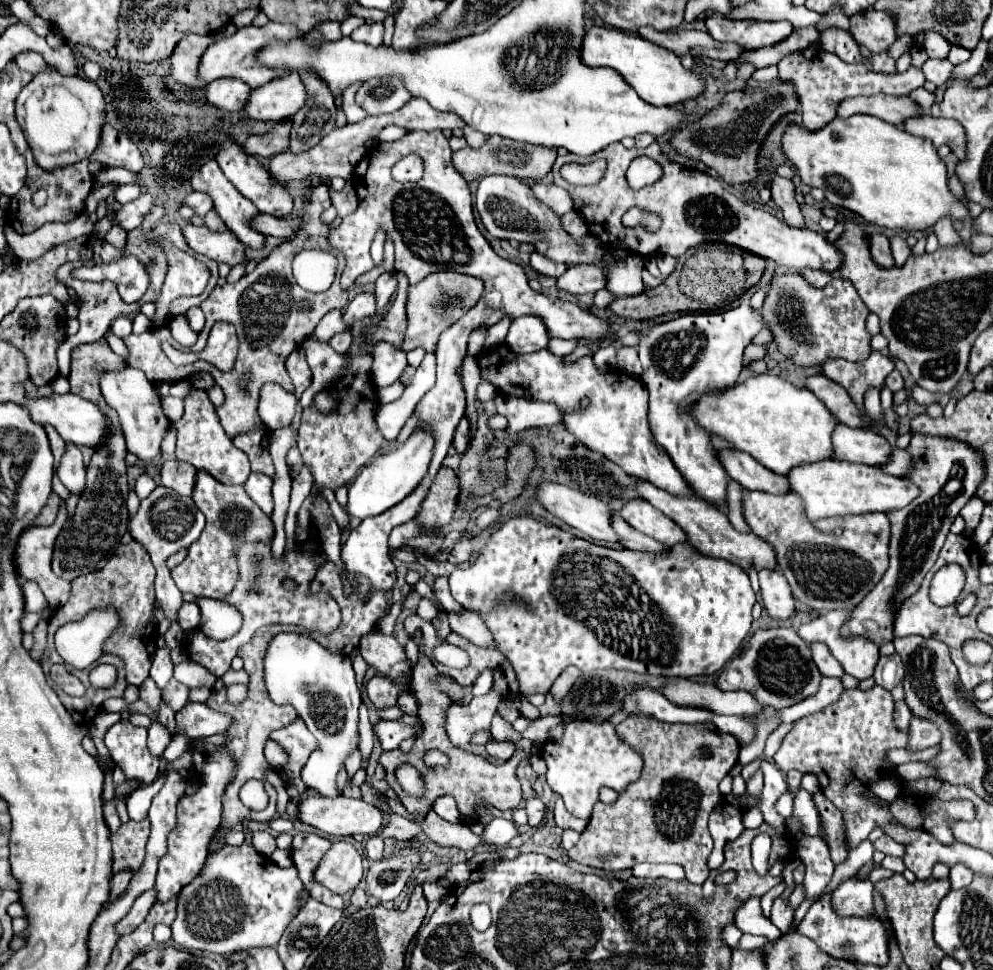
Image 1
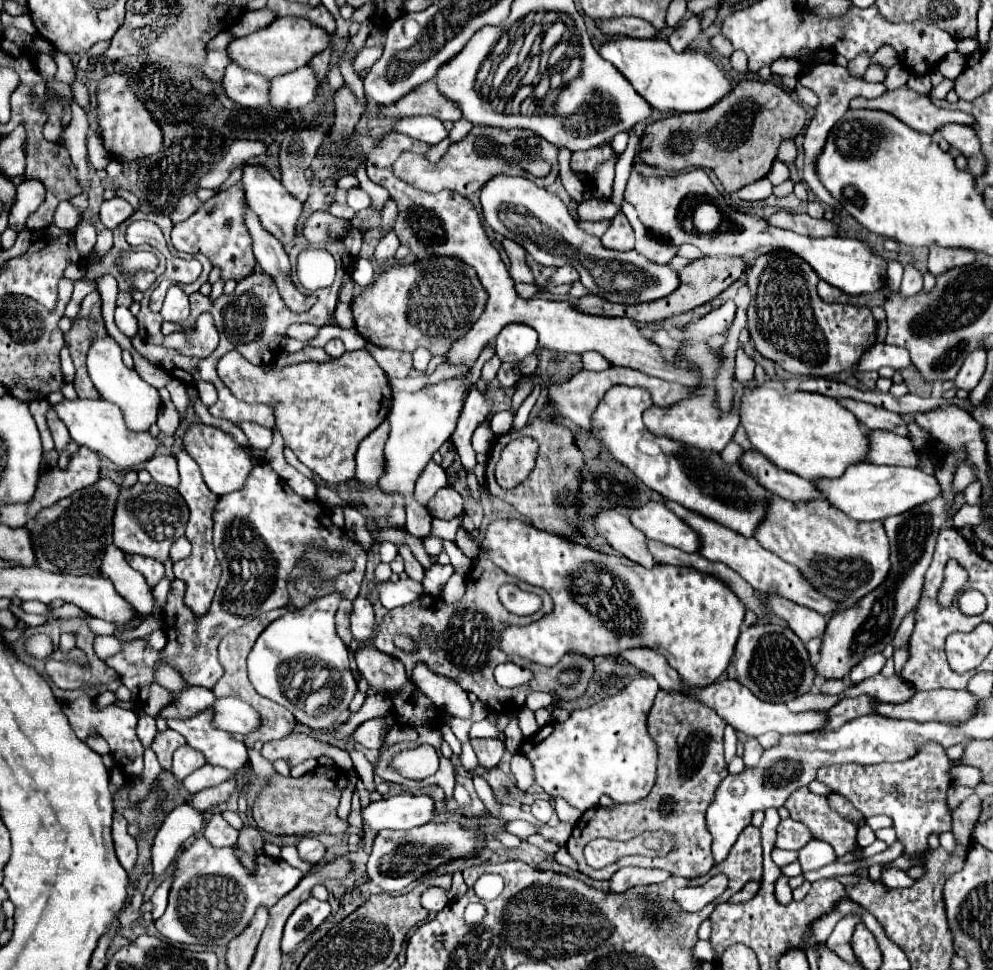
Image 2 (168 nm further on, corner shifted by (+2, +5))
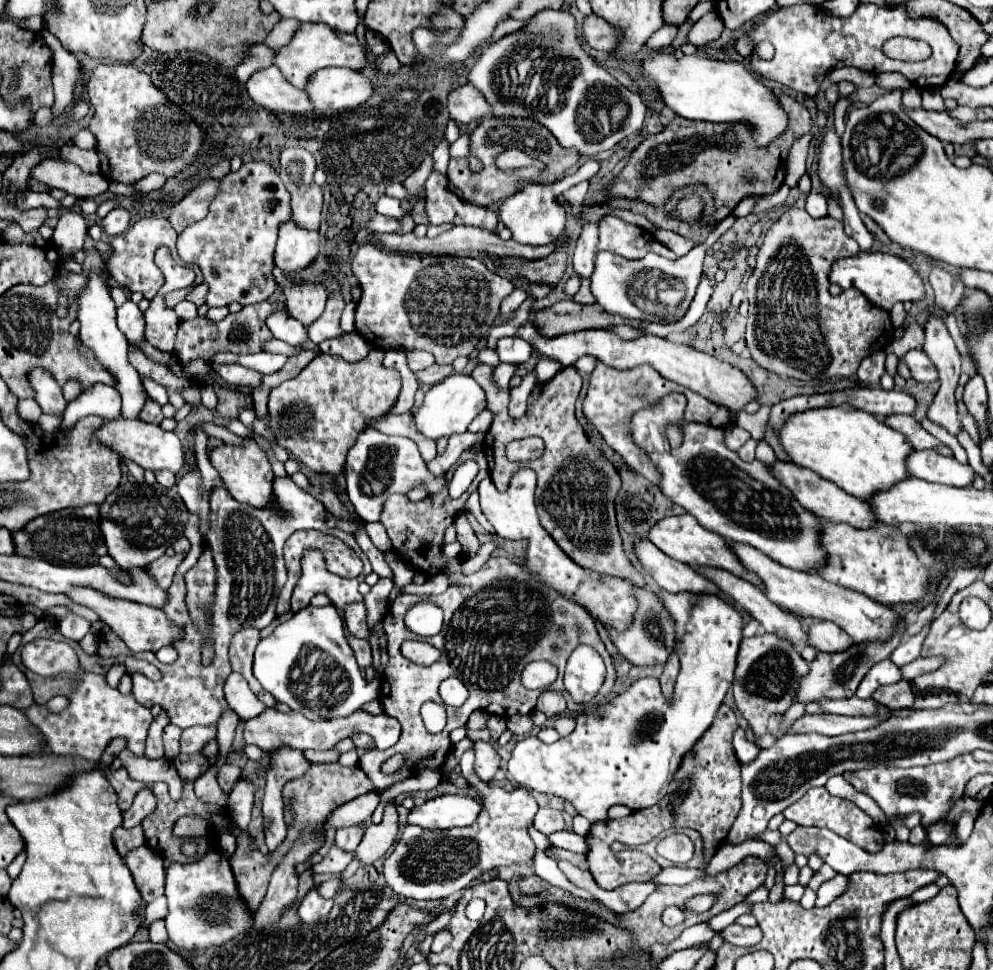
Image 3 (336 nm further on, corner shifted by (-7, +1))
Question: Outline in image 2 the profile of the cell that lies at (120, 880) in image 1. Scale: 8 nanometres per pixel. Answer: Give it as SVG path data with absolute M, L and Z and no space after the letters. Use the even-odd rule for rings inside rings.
M114 813L114 823L112 823L112 839L114 839L114 847L116 847L116 855L120 859L120 865L132 873L134 863L136 863L136 841L134 837L128 835L126 831L128 823L120 813Z

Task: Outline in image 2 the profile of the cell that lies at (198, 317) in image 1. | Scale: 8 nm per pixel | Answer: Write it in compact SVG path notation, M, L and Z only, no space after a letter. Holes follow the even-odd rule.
M172 285L168 289L160 315L164 317L164 321L172 321L172 323L184 323L186 317L190 315L188 295L178 285Z

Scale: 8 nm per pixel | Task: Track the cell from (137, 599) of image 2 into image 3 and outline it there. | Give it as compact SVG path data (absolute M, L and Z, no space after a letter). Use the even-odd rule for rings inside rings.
M105 555L105 557L101 557L99 559L99 563L117 579L117 581L121 581L121 583L125 583L125 585L129 585L131 583L131 575L129 575L129 571L125 571L125 569L119 569L113 561L111 561L111 557L109 555Z

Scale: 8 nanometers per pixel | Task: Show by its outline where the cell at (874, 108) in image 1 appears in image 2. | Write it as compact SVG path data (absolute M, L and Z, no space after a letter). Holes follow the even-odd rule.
M906 85L896 91L888 91L876 99L856 97L854 101L850 101L850 109L880 109L892 113L908 127L926 135L934 135L940 127L948 123L960 123L970 127L976 123L974 117L970 117L968 113L938 109L926 95L920 95Z

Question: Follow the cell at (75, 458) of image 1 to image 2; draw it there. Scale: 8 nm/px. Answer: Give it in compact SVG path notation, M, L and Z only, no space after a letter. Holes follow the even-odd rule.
M50 407L50 409L48 409L48 413L46 413L46 423L48 423L48 429L50 429L52 437L54 437L56 451L62 451L62 449L68 445L70 435L68 435L66 425L58 419L58 415L56 415L56 411L54 411L52 407Z

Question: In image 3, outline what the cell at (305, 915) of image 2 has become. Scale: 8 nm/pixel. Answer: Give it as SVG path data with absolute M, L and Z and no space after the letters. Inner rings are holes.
M309 891L309 893L305 895L305 899L301 901L297 913L299 913L299 919L301 919L303 923L313 925L315 921L327 919L331 907L333 907L333 901L331 901L331 899L323 899L317 891Z

